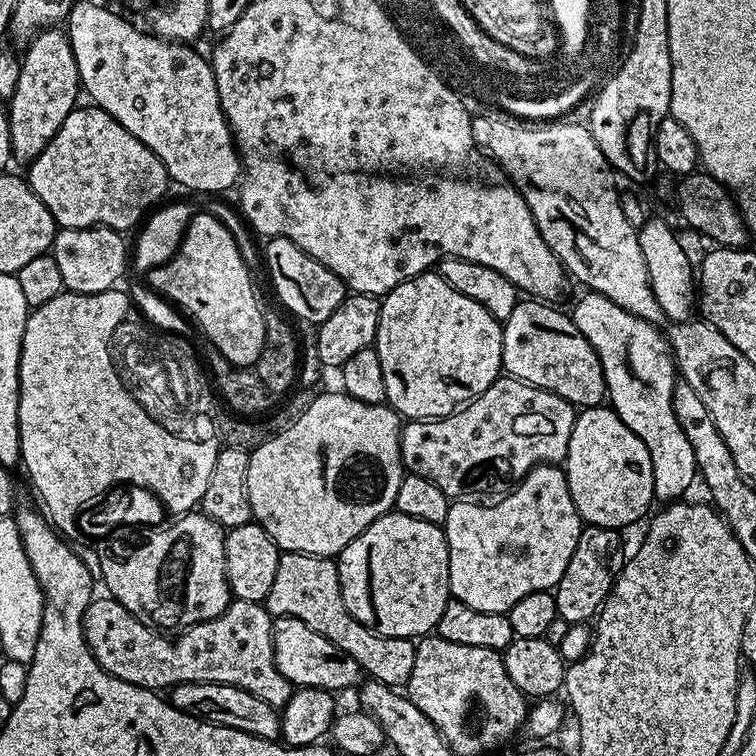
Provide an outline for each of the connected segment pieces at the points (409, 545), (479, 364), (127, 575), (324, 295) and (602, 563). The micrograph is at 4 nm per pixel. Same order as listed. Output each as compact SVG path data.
M398 511L387 512L378 517L365 532L358 534L340 552L340 593L346 602L348 614L357 624L366 626L380 636L396 636L399 640L423 638L433 631L442 618L450 599L448 579L448 540L441 525L422 522Z
M435 271L423 272L410 278L394 290L387 292L380 300L380 317L375 350L378 362L382 362L382 379L386 382L386 401L408 420L434 420L449 416L457 408L481 396L494 381L500 379L502 362L501 321L495 320L474 298L458 294Z
M196 510L173 520L176 521L172 525L169 523L149 531L148 537L125 560L115 560L107 554L101 555L100 558L99 575L104 576L104 584L108 587L107 595L126 606L131 616L138 617L143 624L157 630L183 630L198 622L218 618L218 614L226 611L233 599L226 578L225 529Z
M273 236L267 241L268 244L262 248L262 264L268 267L268 276L272 279L272 288L276 296L297 316L305 320L311 326L318 326L338 310L338 306L344 301L346 289L344 283L322 262L310 258L306 250L294 246L290 238Z
M606 526L581 527L578 546L574 546L574 554L570 554L566 574L562 574L554 589L556 615L567 624L587 625L599 613L626 559L626 552L620 549L620 536L617 529Z

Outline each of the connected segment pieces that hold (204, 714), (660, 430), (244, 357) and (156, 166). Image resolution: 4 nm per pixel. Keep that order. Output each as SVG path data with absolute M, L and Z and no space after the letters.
M173 684L166 699L175 708L182 710L182 714L190 714L190 718L198 718L205 725L213 724L226 726L230 730L242 730L242 734L254 734L263 740L281 739L281 713L272 708L270 702L254 698L250 690L242 690L229 684Z
M591 290L582 294L570 315L598 354L609 405L650 450L653 497L664 504L679 501L697 481L698 473L694 448L674 414L673 390L678 370L667 337L657 325L622 310L605 295Z
M197 211L188 222L188 229L180 239L176 253L165 264L147 273L146 284L155 293L159 293L165 300L171 302L184 316L190 318L208 335L207 343L217 348L231 364L241 366L255 365L258 354L264 345L264 314L260 308L260 300L256 297L256 288L252 285L253 269L242 258L238 250L238 242L234 234L230 234L228 227L220 221L219 215Z
M95 106L87 107L72 109L46 150L27 165L26 179L60 228L112 228L124 234L127 228L135 229L153 207L151 204L170 188L168 171L110 114Z

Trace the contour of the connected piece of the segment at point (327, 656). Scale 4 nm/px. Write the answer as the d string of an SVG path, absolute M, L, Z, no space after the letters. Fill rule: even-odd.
M277 616L272 621L274 662L293 686L301 688L318 687L333 694L340 694L343 688L355 689L361 683L362 673L358 662L350 658L330 638L322 638L318 630L310 630L306 622L293 616Z

